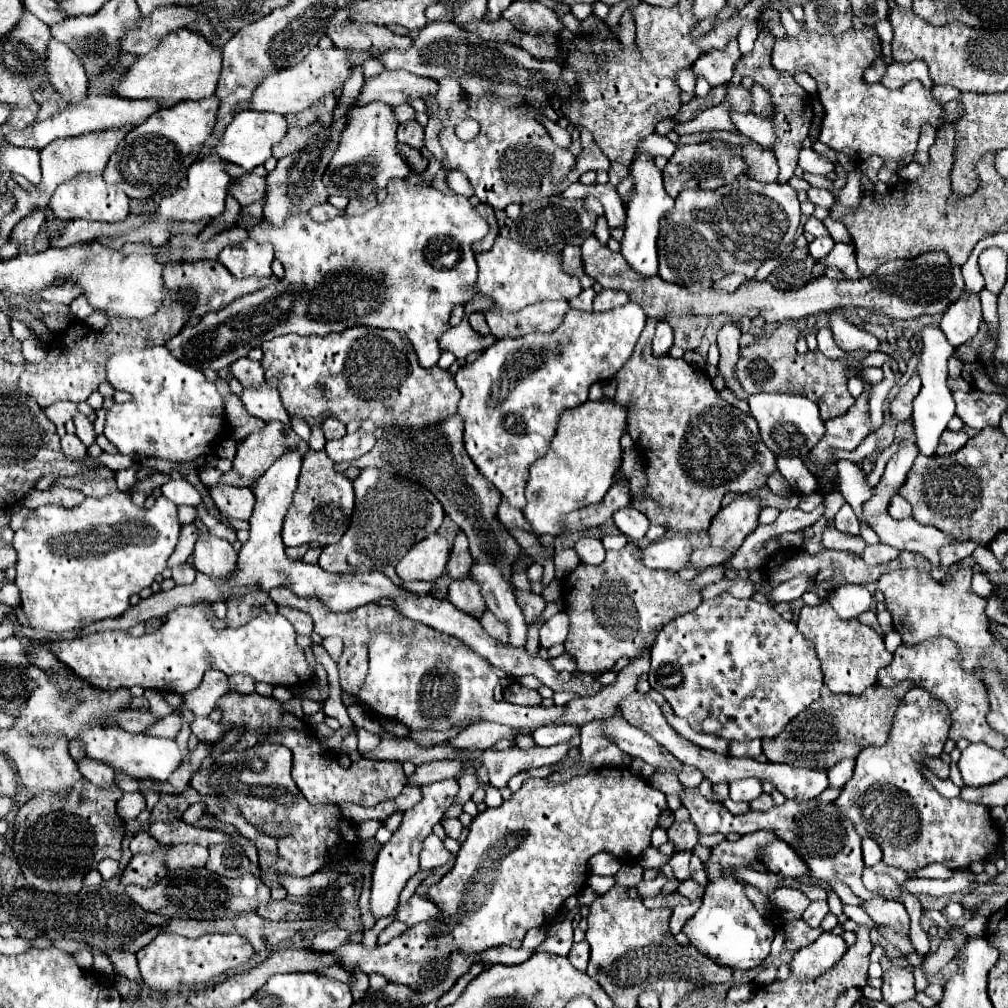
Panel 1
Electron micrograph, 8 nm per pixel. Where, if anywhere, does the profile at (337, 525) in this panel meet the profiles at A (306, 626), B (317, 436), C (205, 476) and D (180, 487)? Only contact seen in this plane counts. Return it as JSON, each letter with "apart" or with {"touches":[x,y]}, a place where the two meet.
{"A":"apart","B":{"touches":[316,449]},"C":"apart","D":"apart"}

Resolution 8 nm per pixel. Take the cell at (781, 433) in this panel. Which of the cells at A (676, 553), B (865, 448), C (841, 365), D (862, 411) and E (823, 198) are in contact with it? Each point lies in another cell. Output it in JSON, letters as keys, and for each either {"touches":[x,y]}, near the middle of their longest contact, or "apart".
{"A":"apart","B":"apart","C":{"touches":[806,397]},"D":{"touches":[819,439]},"E":"apart"}

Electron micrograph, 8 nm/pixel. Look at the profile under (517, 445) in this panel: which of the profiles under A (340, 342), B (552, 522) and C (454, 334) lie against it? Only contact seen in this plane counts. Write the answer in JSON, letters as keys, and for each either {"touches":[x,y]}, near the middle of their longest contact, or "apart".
{"A":{"touches":[459,390]},"B":{"touches":[547,449]},"C":{"touches":[490,345]}}

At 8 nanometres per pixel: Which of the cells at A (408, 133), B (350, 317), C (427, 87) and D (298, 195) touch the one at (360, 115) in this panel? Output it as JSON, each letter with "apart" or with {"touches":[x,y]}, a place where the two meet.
{"A":{"touches":[395,133]},"B":{"touches":[394,177]},"C":{"touches":[370,102]},"D":{"touches":[332,156]}}

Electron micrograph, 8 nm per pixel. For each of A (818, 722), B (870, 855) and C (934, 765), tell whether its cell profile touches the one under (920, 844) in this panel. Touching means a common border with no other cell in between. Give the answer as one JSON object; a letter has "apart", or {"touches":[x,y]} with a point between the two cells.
{"A":{"touches":[889,727]},"B":{"touches":[877,844]},"C":{"touches":[928,756]}}

